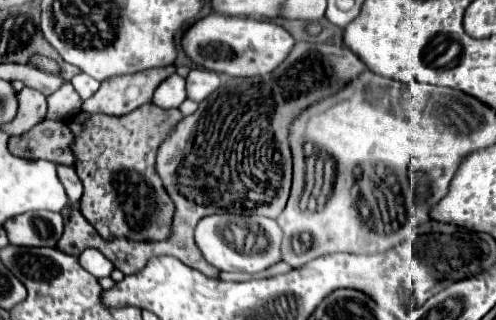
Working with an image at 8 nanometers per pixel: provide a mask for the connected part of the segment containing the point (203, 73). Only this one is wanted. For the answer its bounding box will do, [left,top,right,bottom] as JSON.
[185,69,221,103]

